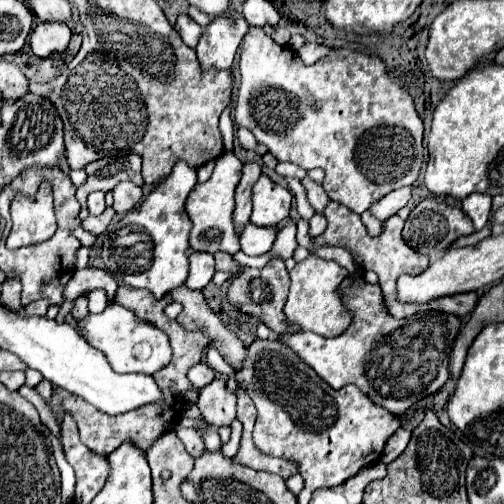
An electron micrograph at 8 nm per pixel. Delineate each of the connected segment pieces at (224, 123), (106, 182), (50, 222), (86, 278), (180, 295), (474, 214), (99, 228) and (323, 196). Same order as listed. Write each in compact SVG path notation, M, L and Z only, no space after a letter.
M226 108L220 116L220 132L222 132L222 140L224 140L224 152L232 152L234 150L234 128L232 128L232 120L230 120L230 108Z
M136 152L126 154L126 156L102 158L102 160L90 162L84 170L88 174L88 180L76 192L76 198L80 204L86 200L86 196L90 192L94 192L94 190L110 192L110 190L114 190L114 186L118 182L124 182L124 180L130 180L138 186L144 186L142 156L138 156Z
M43 182L34 198L16 196L10 206L12 230L6 240L6 248L16 250L46 242L56 232L56 216L53 210L52 188Z
M86 268L86 270L76 270L72 280L68 282L66 288L66 300L74 300L80 292L86 290L96 290L104 288L108 292L108 302L114 302L114 294L118 288L118 282L108 270L98 270L98 268Z
M178 286L172 292L168 292L174 302L180 302L184 306L182 314L176 318L186 330L194 332L200 330L208 340L210 346L220 352L220 356L236 370L246 362L246 344L238 340L234 332L226 328L220 314L210 308L204 294L200 290L190 290L188 286Z
M472 194L466 200L462 200L462 210L470 216L474 230L482 230L488 222L488 214L490 214L490 196L486 194Z
M108 206L102 214L88 216L86 220L82 220L82 228L88 230L88 232L92 232L92 234L104 234L106 228L108 228L108 224L110 224L110 220L112 220L112 216L114 216L114 208Z
M308 176L302 180L302 184L304 184L304 188L306 188L308 202L314 206L314 210L316 210L318 214L324 214L324 208L330 204L330 198L328 198L328 194L324 192L324 188L322 188L320 184L312 182Z

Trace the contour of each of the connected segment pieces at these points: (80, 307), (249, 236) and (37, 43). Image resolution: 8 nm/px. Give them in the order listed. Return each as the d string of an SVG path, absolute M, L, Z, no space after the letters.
M79 297L75 300L71 314L75 319L82 319L89 315L89 310L87 307L87 298Z
M248 222L240 234L241 250L246 252L247 255L259 256L262 255L274 244L274 238L276 238L276 230L282 228L284 224L278 224L278 226L270 226L270 228L260 228L252 222Z
M38 24L30 36L30 50L38 58L50 58L66 50L70 36L72 32L66 24Z

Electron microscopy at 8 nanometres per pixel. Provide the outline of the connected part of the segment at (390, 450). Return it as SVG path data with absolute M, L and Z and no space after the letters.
M400 428L400 430L395 432L392 438L388 440L388 444L386 444L386 448L384 448L380 460L385 464L390 464L405 450L408 445L408 440L410 440L410 430Z

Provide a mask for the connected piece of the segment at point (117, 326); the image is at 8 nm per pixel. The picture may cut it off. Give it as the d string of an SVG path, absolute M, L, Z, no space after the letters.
M108 304L104 312L90 314L86 320L80 320L78 326L82 328L86 340L104 352L110 366L124 374L124 372L144 372L154 374L160 368L168 366L172 360L172 348L168 342L168 336L160 328L154 328L150 322L136 318L134 312L120 304Z

